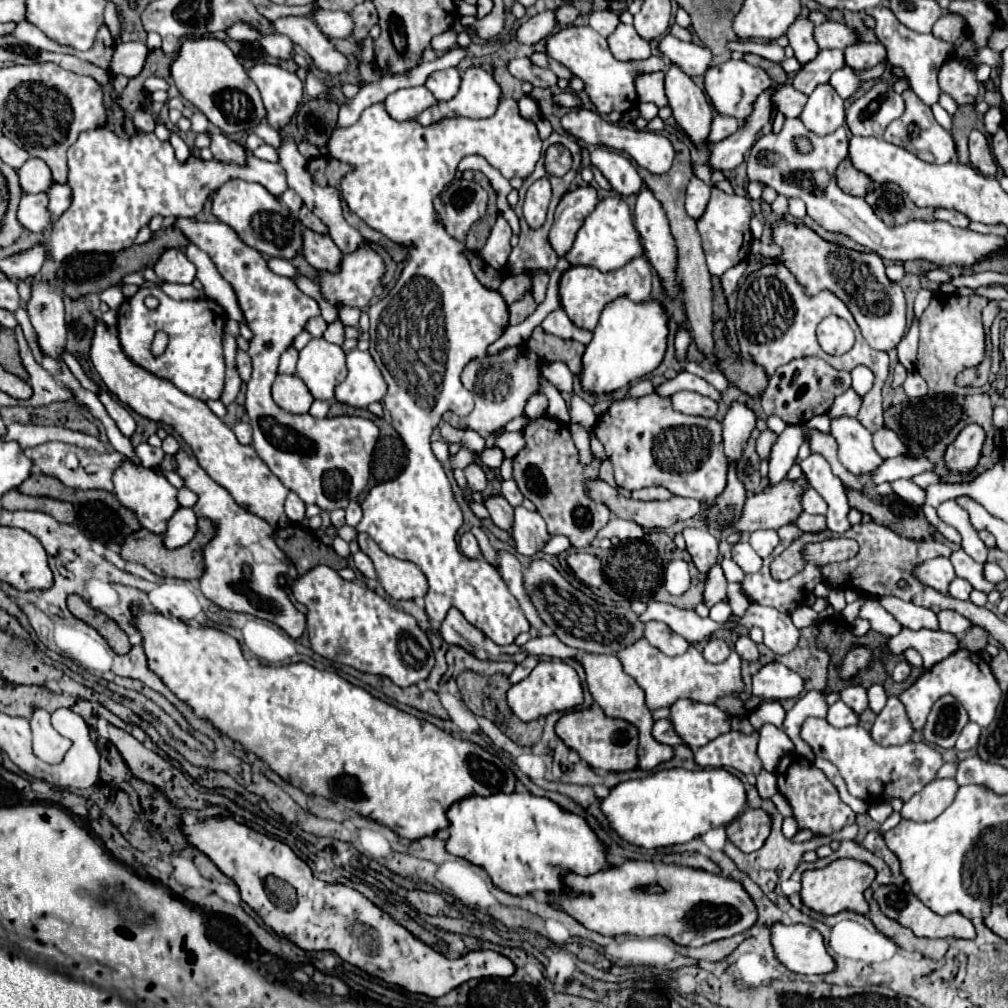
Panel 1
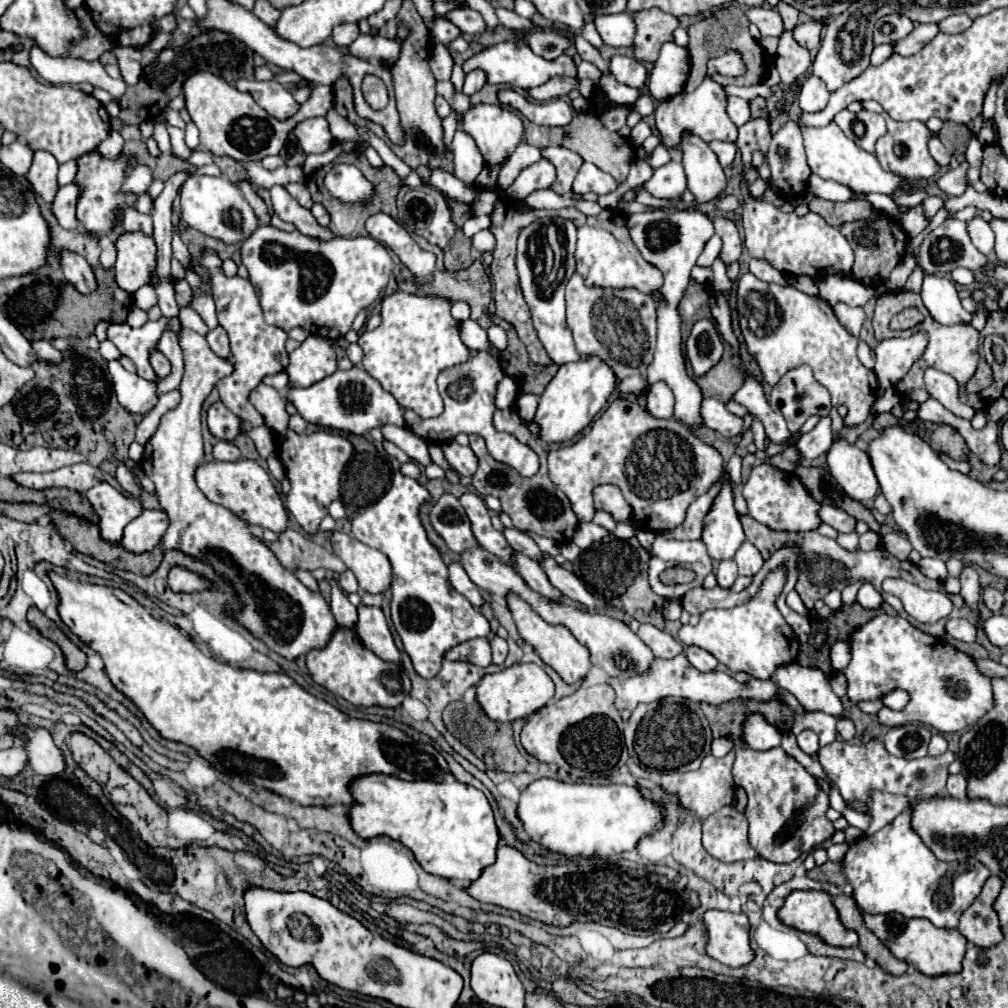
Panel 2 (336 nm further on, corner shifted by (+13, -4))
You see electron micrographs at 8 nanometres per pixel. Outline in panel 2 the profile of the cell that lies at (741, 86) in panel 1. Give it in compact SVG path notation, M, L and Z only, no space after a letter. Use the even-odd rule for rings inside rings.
M706 76L704 82L694 92L680 92L674 98L664 100L656 110L656 128L662 136L662 144L668 146L668 148L678 146L682 132L696 134L706 142L712 142L712 140L730 140L730 142L734 142L736 136L738 136L738 128L728 118L726 100L728 100L728 94L726 94L724 86L714 82L710 76Z

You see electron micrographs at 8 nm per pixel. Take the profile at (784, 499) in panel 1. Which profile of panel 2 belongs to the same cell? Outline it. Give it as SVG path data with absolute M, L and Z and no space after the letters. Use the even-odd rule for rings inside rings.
M768 462L752 468L752 474L742 488L742 496L746 498L748 514L772 530L800 532L800 530L816 530L816 526L820 524L818 520L820 504L812 500L812 496L806 492L798 476L794 472L778 470Z

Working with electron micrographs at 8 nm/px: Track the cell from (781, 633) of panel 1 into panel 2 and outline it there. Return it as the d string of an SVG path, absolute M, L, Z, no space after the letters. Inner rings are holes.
M778 566L764 578L762 586L758 588L756 596L750 598L750 602L728 610L706 610L696 626L684 624L678 632L680 642L708 650L732 672L744 670L752 678L772 678L774 668L790 664L798 656L798 638L776 608L776 600L786 584L786 574L786 566Z

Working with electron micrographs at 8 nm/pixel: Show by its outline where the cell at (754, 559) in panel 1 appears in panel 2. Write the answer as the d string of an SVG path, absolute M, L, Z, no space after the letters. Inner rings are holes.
M722 560L718 570L716 570L716 578L718 578L718 586L722 588L730 588L734 584L738 576L738 566L734 560Z

